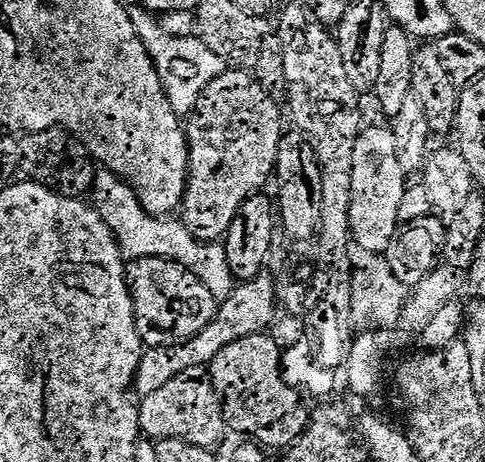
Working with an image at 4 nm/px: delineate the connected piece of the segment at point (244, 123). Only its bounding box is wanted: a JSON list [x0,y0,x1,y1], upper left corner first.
[180,68,274,242]

